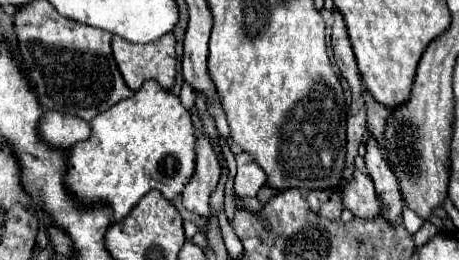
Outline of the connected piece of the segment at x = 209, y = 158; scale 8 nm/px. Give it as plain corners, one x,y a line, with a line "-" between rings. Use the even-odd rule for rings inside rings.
195,132
195,172
191,180
183,188
183,206
199,216
209,214
209,196
215,190
221,174
221,166
217,160
217,154
213,152
211,142
201,134

